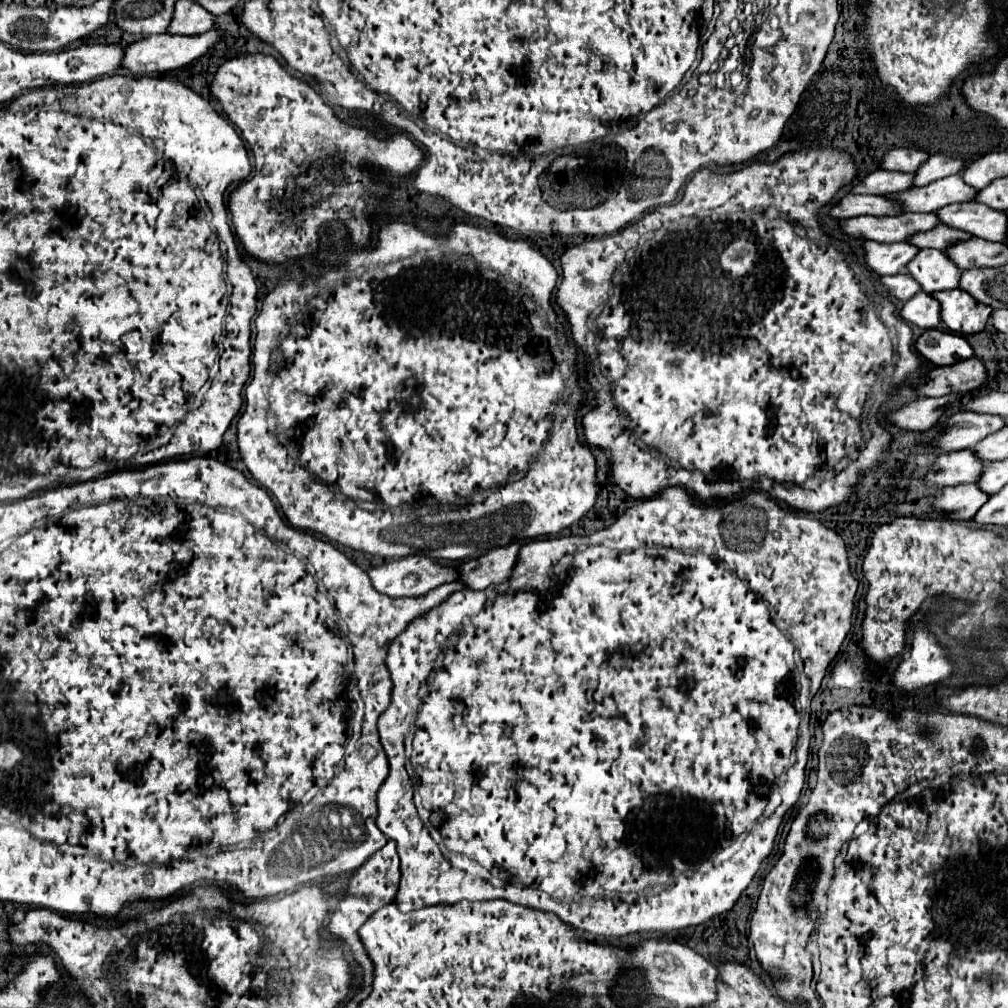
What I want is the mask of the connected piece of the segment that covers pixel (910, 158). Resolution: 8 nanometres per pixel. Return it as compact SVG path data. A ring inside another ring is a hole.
M892 148L882 156L880 168L884 170L896 170L896 172L914 172L918 170L920 162L924 162L928 154L924 150L916 148Z

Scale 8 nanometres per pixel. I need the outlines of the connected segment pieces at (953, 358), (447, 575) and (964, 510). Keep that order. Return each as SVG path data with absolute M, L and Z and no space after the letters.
M926 330L916 342L914 342L916 352L928 360L934 366L946 366L954 364L964 358L972 358L974 350L970 344L952 332L942 332L942 330Z
M406 556L368 570L372 586L392 598L422 596L432 588L458 578L452 566L440 566L426 556Z
M960 484L944 488L932 502L934 508L942 510L952 520L968 520L980 510L980 506L988 500L984 492L978 490L974 484Z

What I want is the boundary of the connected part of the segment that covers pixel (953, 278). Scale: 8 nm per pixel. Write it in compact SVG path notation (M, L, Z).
M932 248L918 250L916 258L908 262L906 272L928 294L938 290L958 288L958 280L960 280L960 268L940 250L932 250Z

